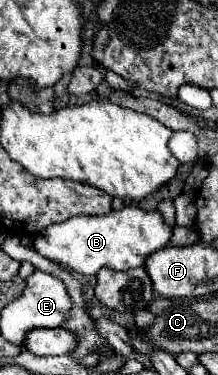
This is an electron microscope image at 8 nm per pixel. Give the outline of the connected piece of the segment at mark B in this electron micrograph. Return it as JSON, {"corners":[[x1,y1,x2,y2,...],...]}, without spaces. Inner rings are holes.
{"corners":[[139,207,111,209,105,217,71,217,65,223,47,227,37,239,35,249,51,259,67,265,71,271,81,275,97,275,101,267,111,267,113,271,127,271,141,267,149,253,155,253,171,241,173,227,165,223,159,211,145,211],[165,235,165,241,163,241]]}

